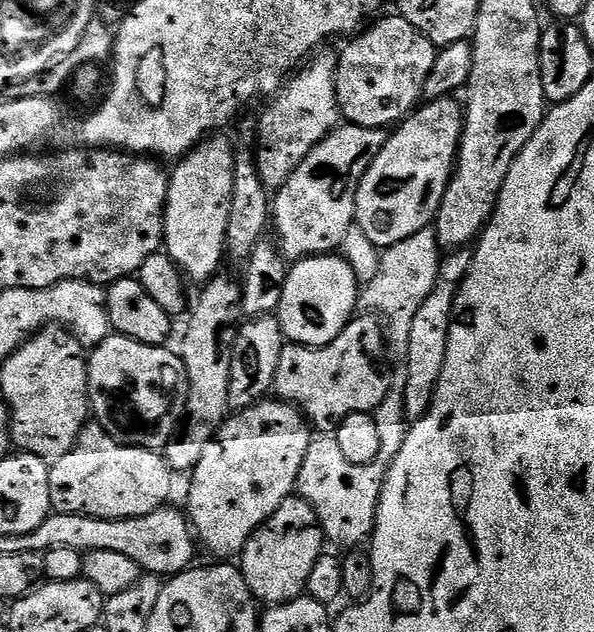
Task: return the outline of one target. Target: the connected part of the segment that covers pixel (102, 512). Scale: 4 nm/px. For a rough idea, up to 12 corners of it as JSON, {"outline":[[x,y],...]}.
{"outline":[[89,422],[49,467],[53,513],[125,520],[169,503],[159,451]]}

